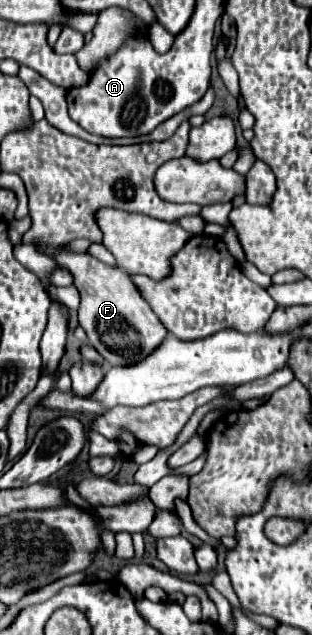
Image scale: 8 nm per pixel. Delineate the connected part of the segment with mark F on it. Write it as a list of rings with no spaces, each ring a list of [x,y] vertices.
[[[47,247],[41,251],[55,255],[59,265],[73,273],[75,285],[81,293],[79,325],[87,331],[89,343],[99,351],[99,355],[103,355],[109,365],[127,367],[139,363],[151,355],[167,337],[169,331],[161,319],[157,319],[149,303],[145,303],[145,297],[141,291],[137,291],[135,283],[125,271],[109,267],[87,253],[69,253],[63,247]]]

